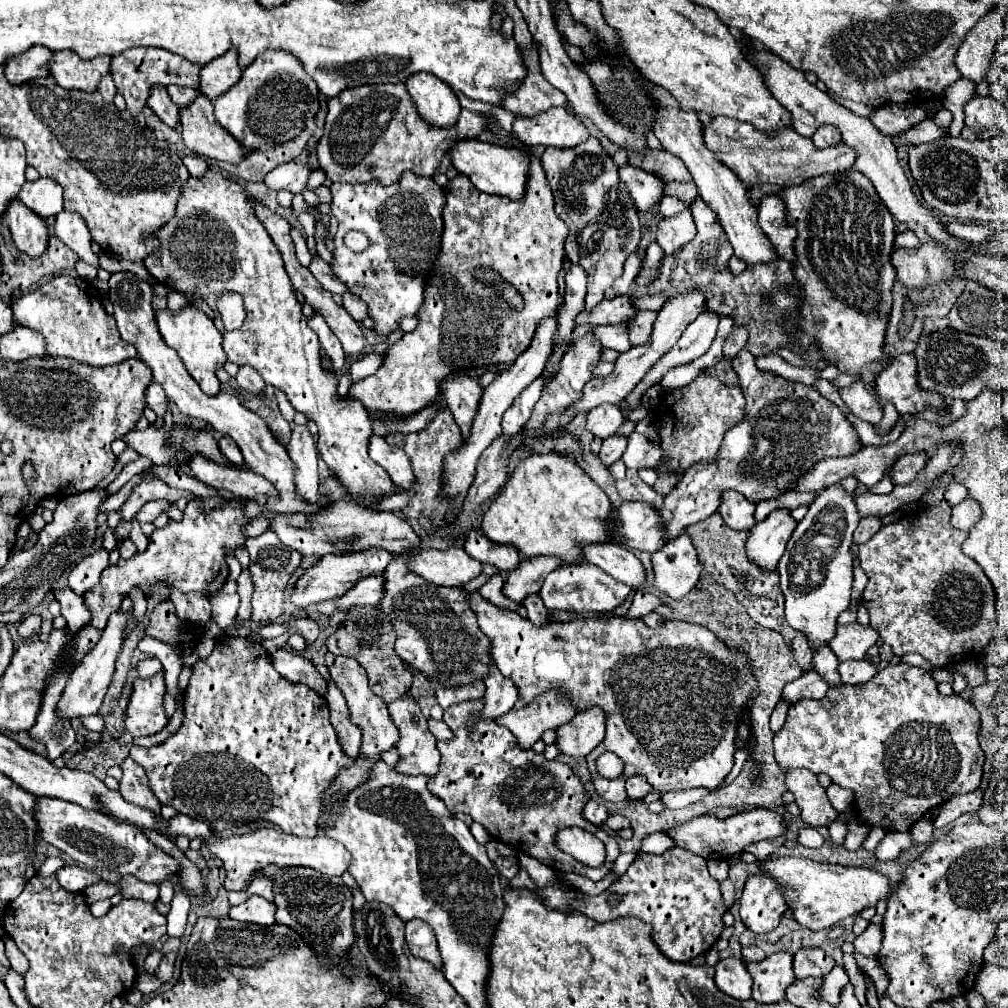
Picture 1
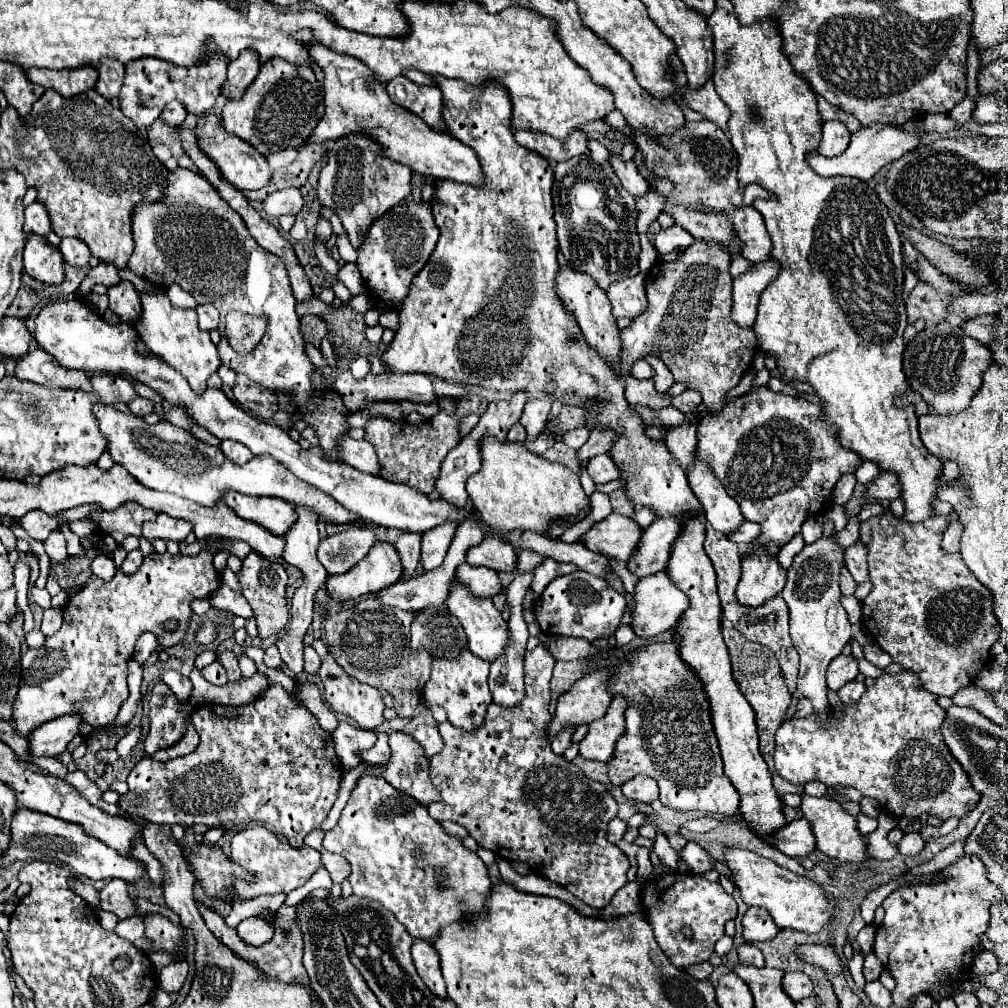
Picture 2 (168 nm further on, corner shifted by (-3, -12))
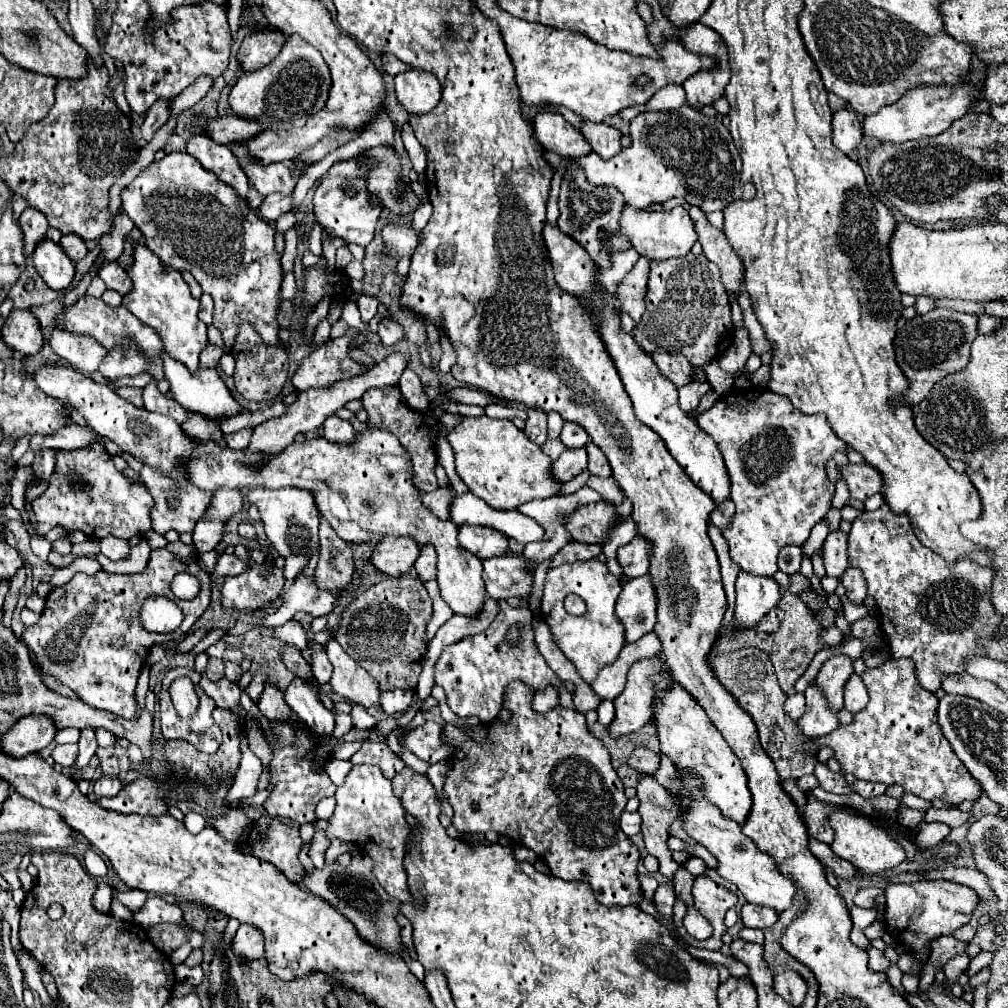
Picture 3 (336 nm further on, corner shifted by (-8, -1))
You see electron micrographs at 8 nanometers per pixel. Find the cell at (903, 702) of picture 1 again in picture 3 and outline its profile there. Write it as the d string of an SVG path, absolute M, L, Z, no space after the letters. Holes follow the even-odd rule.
M908 658L900 660L888 660L880 668L866 670L862 674L862 682L868 688L870 702L864 710L860 710L854 720L846 726L838 726L832 734L824 738L814 738L810 744L806 744L808 750L818 750L818 748L832 748L836 754L834 758L840 762L842 770L848 774L854 774L858 780L868 780L868 782L882 782L882 784L900 784L904 786L906 792L916 794L924 800L944 800L954 806L958 806L962 800L978 800L982 790L976 778L960 766L960 760L956 754L952 754L952 746L948 746L948 740L944 738L940 724L936 720L936 710L938 710L938 698L924 690L916 678L914 662L908 662Z

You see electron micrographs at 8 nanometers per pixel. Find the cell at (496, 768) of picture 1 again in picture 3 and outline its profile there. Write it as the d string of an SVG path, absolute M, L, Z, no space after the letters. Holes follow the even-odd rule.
M512 682L512 686L508 686L508 694L504 696L504 708L512 712L512 720L508 724L488 724L488 726L478 726L478 728L472 728L472 730L460 730L456 726L450 726L446 724L444 726L444 734L446 734L446 740L442 740L446 746L452 748L452 758L450 758L450 772L446 776L446 782L444 782L444 794L448 796L450 804L452 804L452 810L454 810L454 816L452 816L452 826L458 830L458 832L480 832L484 834L486 830L494 830L496 834L504 834L508 836L514 844L520 844L520 846L526 846L530 850L534 850L552 870L554 876L562 878L562 880L586 880L596 896L598 902L602 902L604 906L638 906L640 900L642 900L642 886L640 886L640 880L638 880L638 860L640 860L640 852L638 848L632 844L632 840L620 830L620 814L624 812L624 806L628 802L628 798L624 796L624 784L622 780L618 778L616 770L612 768L610 764L610 754L606 750L606 746L596 738L592 736L588 724L586 724L586 718L584 714L576 712L576 710L568 710L568 708L562 708L562 706L556 706L554 710L546 712L546 714L538 714L534 710L530 710L530 702L532 702L534 694L522 684L522 682Z

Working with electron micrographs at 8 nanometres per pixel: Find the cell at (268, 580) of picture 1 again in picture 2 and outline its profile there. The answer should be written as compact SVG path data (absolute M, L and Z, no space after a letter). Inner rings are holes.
M251 551L243 559L241 573L237 575L243 587L243 597L249 601L253 607L257 627L259 627L259 637L271 637L271 635L281 635L287 625L289 625L289 609L287 609L287 571L285 565L279 561L269 561L261 553Z

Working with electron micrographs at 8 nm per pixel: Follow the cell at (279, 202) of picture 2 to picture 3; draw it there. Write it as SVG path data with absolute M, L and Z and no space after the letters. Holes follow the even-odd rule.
M270 194L264 198L264 202L258 208L260 218L264 218L266 222L274 222L280 214L292 210L292 198L280 198L280 194Z

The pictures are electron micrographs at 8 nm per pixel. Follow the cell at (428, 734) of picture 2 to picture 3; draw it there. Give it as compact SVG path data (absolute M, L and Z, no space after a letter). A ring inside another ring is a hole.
M426 722L422 728L408 730L404 734L404 748L408 748L418 758L434 764L450 758L452 750L440 742L440 726L436 722Z

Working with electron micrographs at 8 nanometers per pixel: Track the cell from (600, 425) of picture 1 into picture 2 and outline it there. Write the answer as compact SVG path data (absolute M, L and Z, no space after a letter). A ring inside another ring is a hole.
M583 427L583 429L573 429L571 433L567 433L565 443L567 443L569 447L573 447L573 449L581 449L581 447L587 443L589 433L591 433L591 429L589 429L589 427Z

